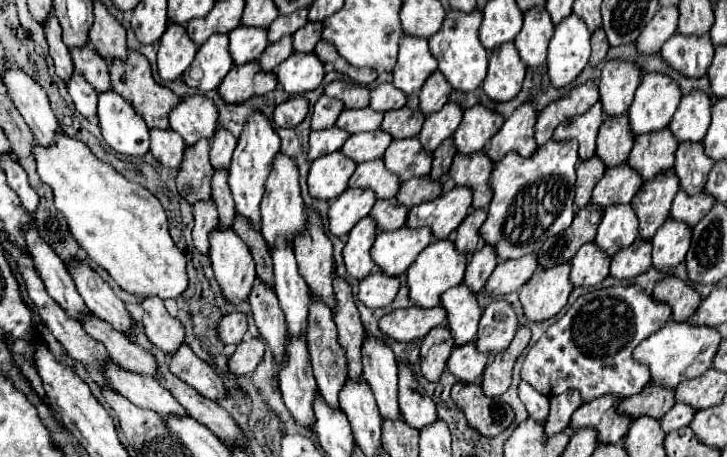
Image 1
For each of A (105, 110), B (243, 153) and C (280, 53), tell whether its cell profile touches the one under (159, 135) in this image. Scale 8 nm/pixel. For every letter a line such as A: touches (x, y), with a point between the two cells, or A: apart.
A: touches (149, 139)
B: apart
C: apart

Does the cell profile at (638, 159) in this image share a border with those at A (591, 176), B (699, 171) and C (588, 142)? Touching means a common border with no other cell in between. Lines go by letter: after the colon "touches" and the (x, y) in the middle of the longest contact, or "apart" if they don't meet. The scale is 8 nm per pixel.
A: apart
B: touches (674, 155)
C: apart

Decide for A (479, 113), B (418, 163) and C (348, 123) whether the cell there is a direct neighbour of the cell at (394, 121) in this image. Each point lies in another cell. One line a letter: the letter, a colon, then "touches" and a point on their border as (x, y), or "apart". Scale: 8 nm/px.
A: apart
B: touches (406, 137)
C: touches (382, 120)

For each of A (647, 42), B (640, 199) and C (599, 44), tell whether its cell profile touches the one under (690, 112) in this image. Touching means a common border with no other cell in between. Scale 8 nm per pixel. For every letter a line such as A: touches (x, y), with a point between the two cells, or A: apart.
A: apart
B: apart
C: apart

